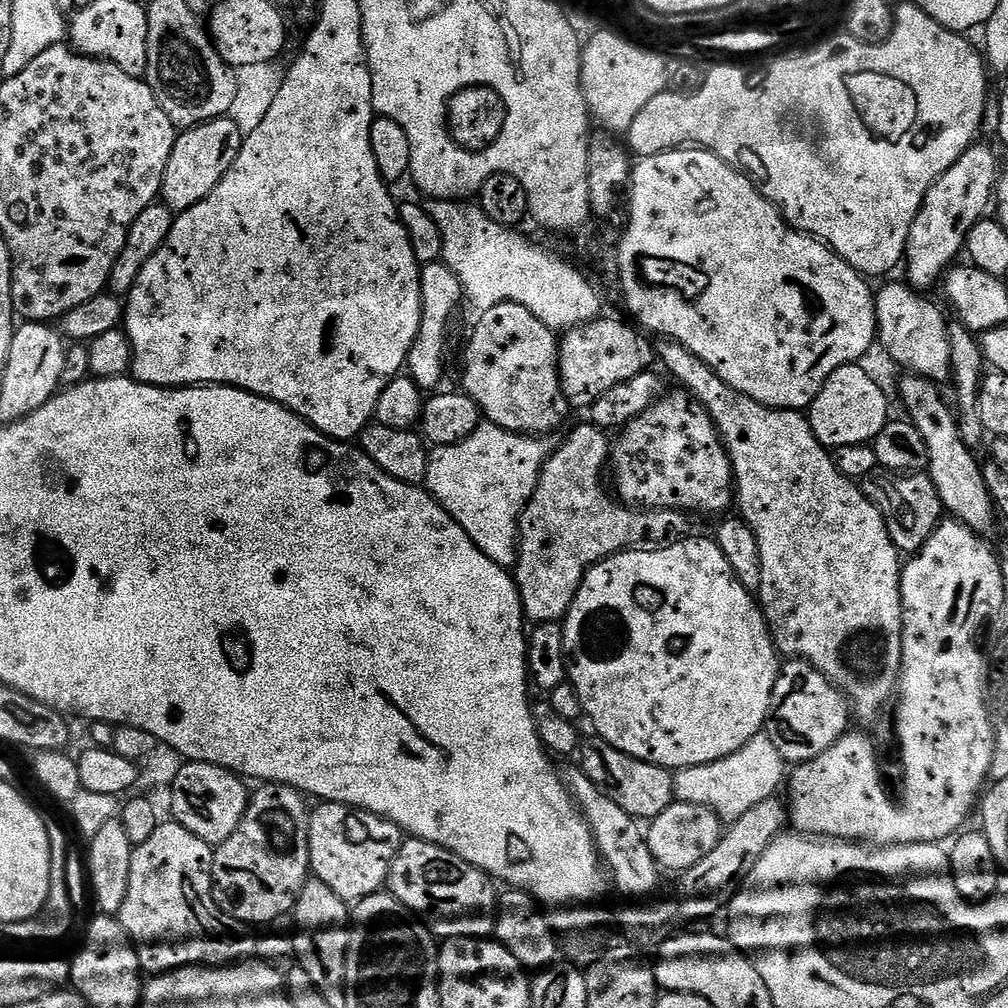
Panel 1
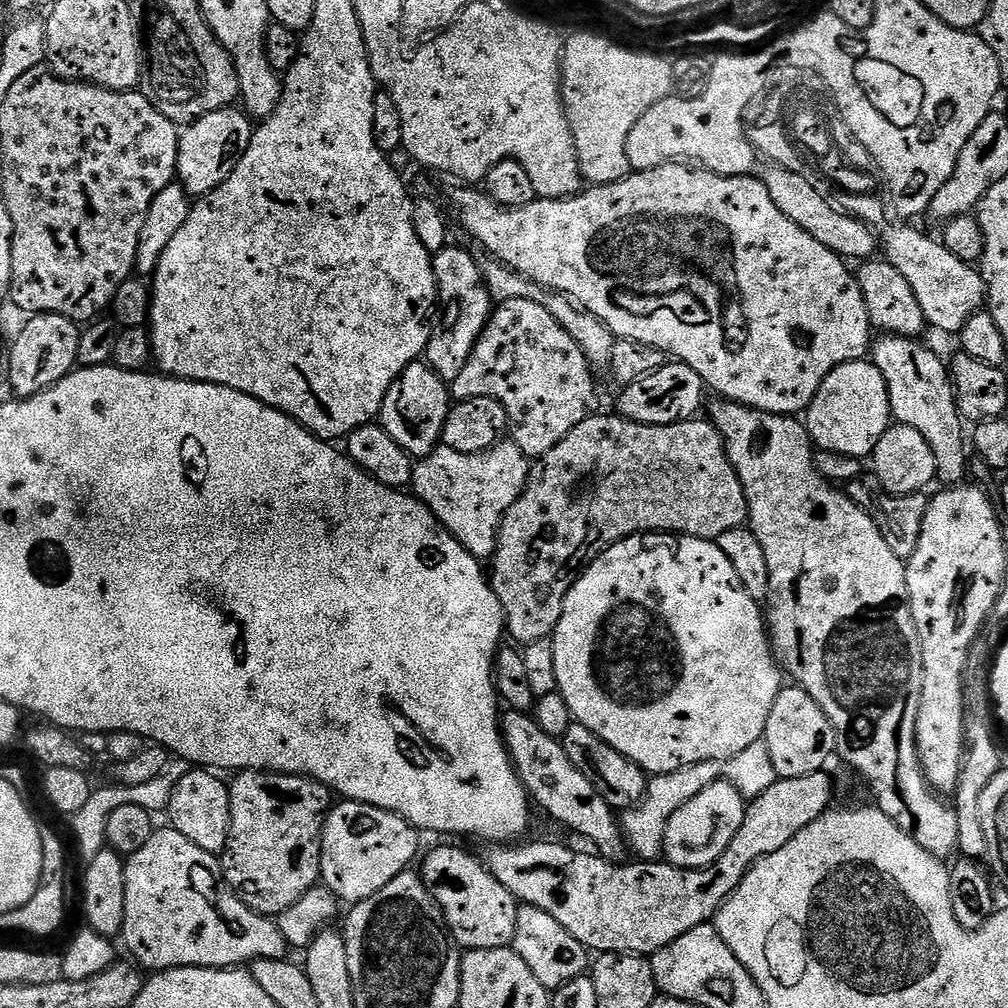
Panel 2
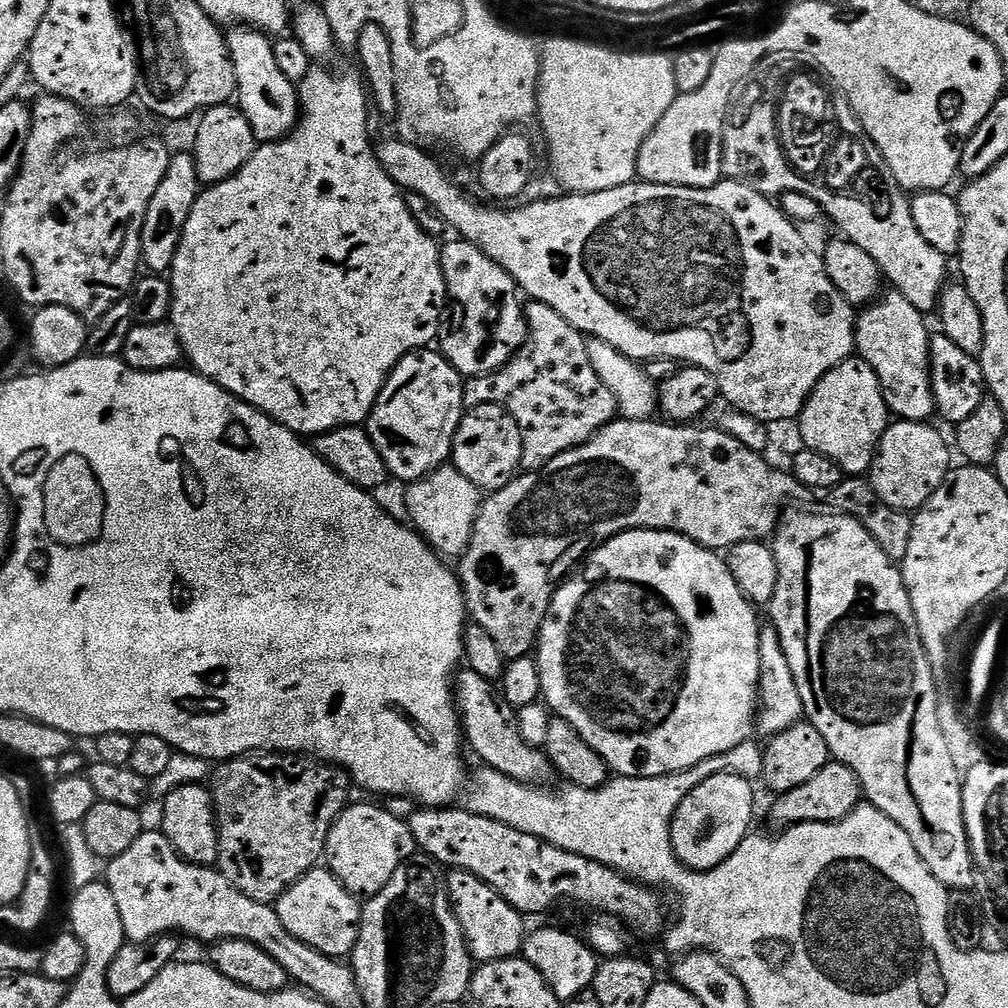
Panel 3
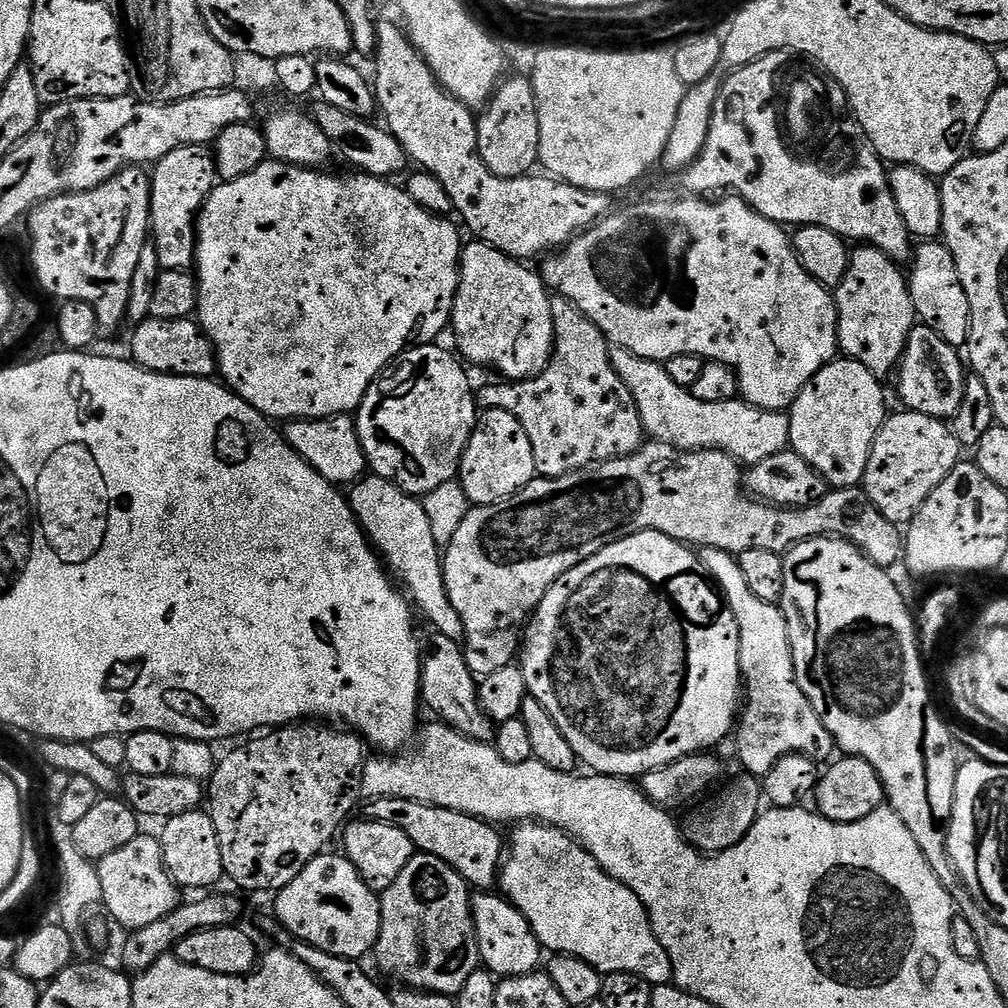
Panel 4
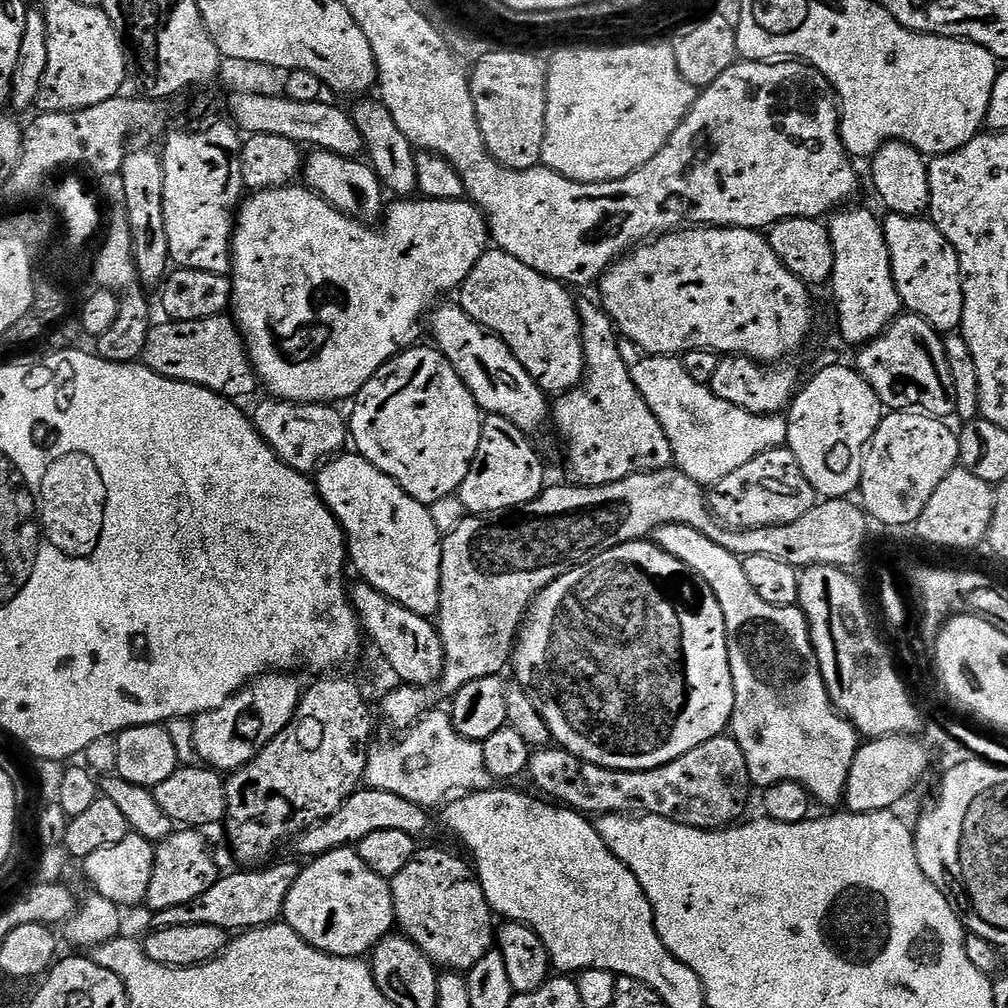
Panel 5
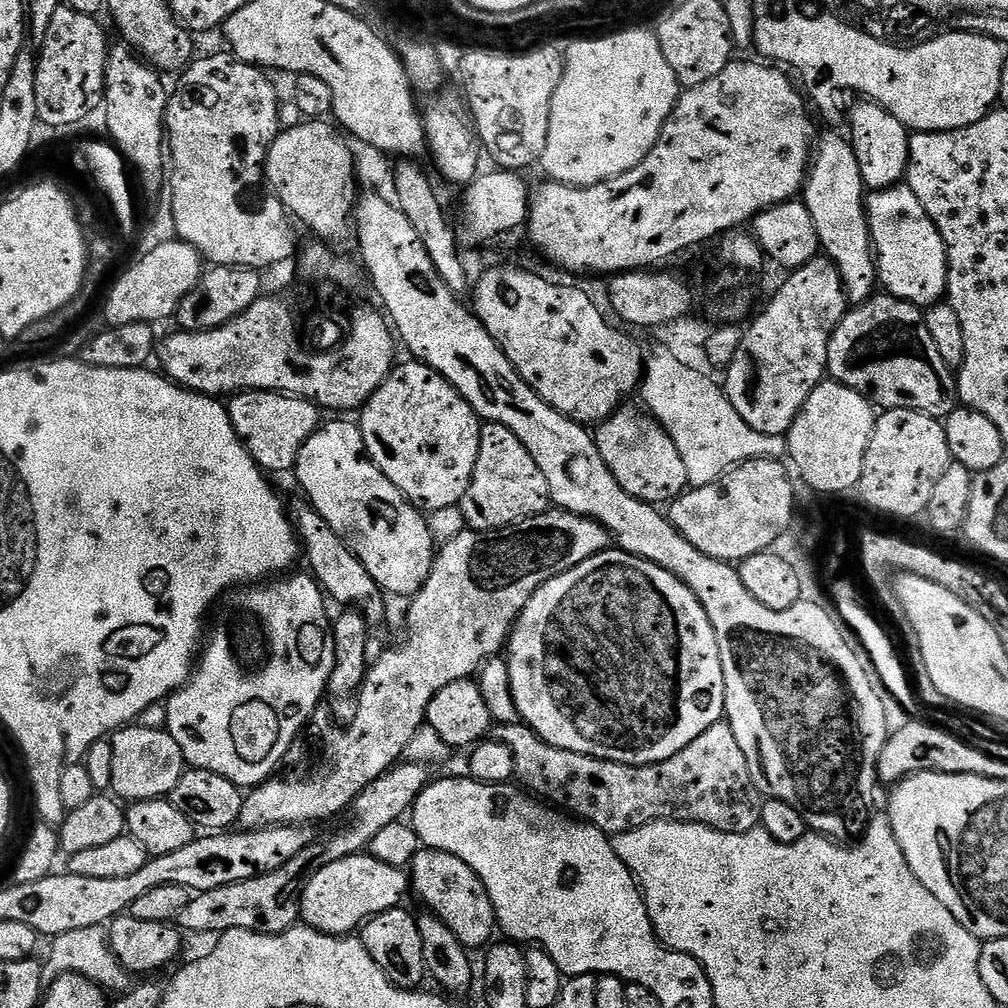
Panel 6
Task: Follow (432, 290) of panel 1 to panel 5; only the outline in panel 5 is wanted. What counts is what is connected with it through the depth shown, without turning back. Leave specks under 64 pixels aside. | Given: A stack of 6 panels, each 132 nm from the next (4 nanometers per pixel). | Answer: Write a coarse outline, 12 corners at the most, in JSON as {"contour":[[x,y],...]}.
{"contour":[[498,247],[458,303],[546,394],[584,378],[576,300]]}

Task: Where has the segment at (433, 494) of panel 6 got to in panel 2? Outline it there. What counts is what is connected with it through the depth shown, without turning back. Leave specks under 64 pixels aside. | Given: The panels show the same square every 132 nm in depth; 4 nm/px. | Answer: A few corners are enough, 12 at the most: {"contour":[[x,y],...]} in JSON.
{"contour":[[427,363],[390,386],[378,423],[409,456],[441,443],[449,385]]}

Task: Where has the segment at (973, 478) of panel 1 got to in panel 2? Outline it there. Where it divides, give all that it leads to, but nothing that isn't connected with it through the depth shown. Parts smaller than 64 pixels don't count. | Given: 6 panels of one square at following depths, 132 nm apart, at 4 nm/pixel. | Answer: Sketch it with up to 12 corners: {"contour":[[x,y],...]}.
{"contour":[[881,335],[870,360],[895,423],[934,453],[936,480],[969,471],[949,365],[924,342]]}

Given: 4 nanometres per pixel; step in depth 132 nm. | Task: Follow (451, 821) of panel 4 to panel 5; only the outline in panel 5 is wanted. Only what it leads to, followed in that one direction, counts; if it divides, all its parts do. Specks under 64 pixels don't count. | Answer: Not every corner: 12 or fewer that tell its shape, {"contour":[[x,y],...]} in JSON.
{"contour":[[361,787],[295,837],[315,858],[378,830],[428,832],[429,809]]}

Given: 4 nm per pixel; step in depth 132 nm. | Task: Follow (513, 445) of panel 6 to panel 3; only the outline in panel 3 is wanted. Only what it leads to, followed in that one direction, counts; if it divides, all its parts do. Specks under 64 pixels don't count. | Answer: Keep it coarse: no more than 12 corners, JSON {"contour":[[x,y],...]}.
{"contour":[[505,408],[465,411],[451,467],[491,494],[520,468],[522,430]]}

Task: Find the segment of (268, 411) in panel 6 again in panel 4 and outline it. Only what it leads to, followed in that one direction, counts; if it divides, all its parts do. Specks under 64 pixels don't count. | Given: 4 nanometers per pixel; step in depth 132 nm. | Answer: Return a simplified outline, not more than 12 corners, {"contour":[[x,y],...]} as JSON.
{"contour":[[351,415],[290,420],[284,441],[328,484],[364,479]]}

